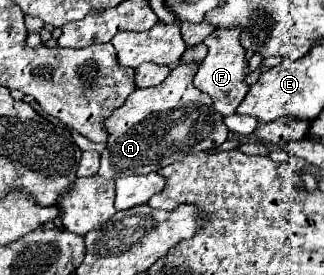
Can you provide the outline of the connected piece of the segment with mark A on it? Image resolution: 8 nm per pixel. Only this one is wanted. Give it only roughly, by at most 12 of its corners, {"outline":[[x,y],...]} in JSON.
{"outline":[[198,64],[104,120],[102,178],[150,174],[228,138]]}

